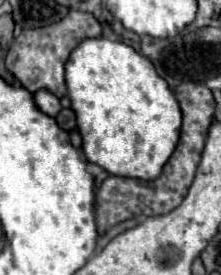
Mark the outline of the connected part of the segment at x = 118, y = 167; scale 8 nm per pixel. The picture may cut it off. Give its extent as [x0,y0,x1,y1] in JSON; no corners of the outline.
[65,38,181,180]

